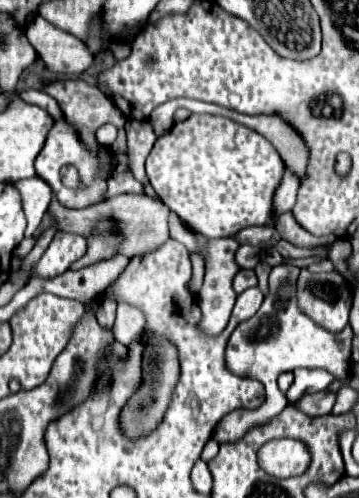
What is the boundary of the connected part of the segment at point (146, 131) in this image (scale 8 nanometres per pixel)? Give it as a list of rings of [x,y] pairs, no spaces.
[[[127,120],[125,130],[127,130],[127,160],[129,160],[129,168],[133,170],[135,178],[143,184],[143,182],[147,182],[145,158],[151,152],[151,148],[153,148],[157,138],[155,138],[153,128],[149,126],[149,122]]]

